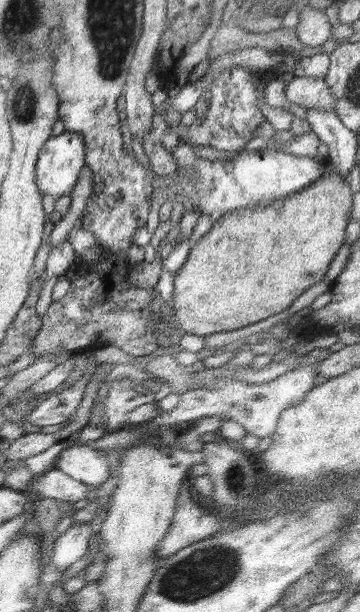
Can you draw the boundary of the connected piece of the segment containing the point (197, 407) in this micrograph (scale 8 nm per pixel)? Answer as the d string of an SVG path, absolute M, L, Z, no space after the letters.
M316 363L303 365L293 371L288 371L282 377L261 385L245 385L245 383L237 383L237 385L225 385L221 391L219 389L211 389L213 393L209 395L199 395L199 391L187 391L181 395L181 400L173 407L172 411L160 411L160 413L149 422L147 431L143 429L125 429L125 431L117 431L111 434L105 434L98 441L89 443L90 447L95 450L103 450L107 447L111 448L129 448L137 444L137 440L142 436L158 435L169 427L176 424L183 424L185 421L193 422L193 419L201 421L201 417L221 417L221 419L230 419L235 423L243 426L247 434L255 437L269 437L278 427L280 414L295 405L299 405L312 391L315 386L315 368Z

